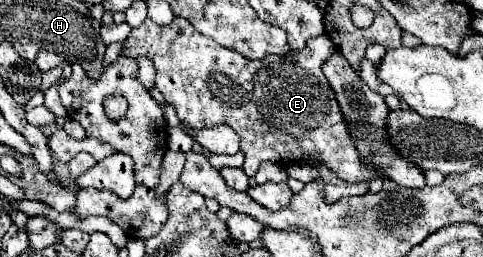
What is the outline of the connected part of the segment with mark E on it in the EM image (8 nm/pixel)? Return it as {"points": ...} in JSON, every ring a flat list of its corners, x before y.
{"points":[[176,17,170,25,156,25,152,19,146,19,140,27,132,29,125,45,122,55,135,59,142,55,154,63,154,87,158,87,158,91,166,97,166,103,176,109,176,115,182,123,190,125,192,129,226,123,240,135,240,149,246,155,244,173,248,177,254,177,262,161,290,165,310,159,310,153,314,151,320,153,322,163,328,163,328,167,340,173,340,177,346,181,370,181,374,177,372,169,366,167,364,159,360,159,352,139,348,139,348,129,344,117,340,115,334,91,322,73,324,59,334,51,332,41,326,35,308,39,304,49,288,51,286,57,268,55,260,61,250,61,232,49,216,45,212,39,200,35,186,19]]}

